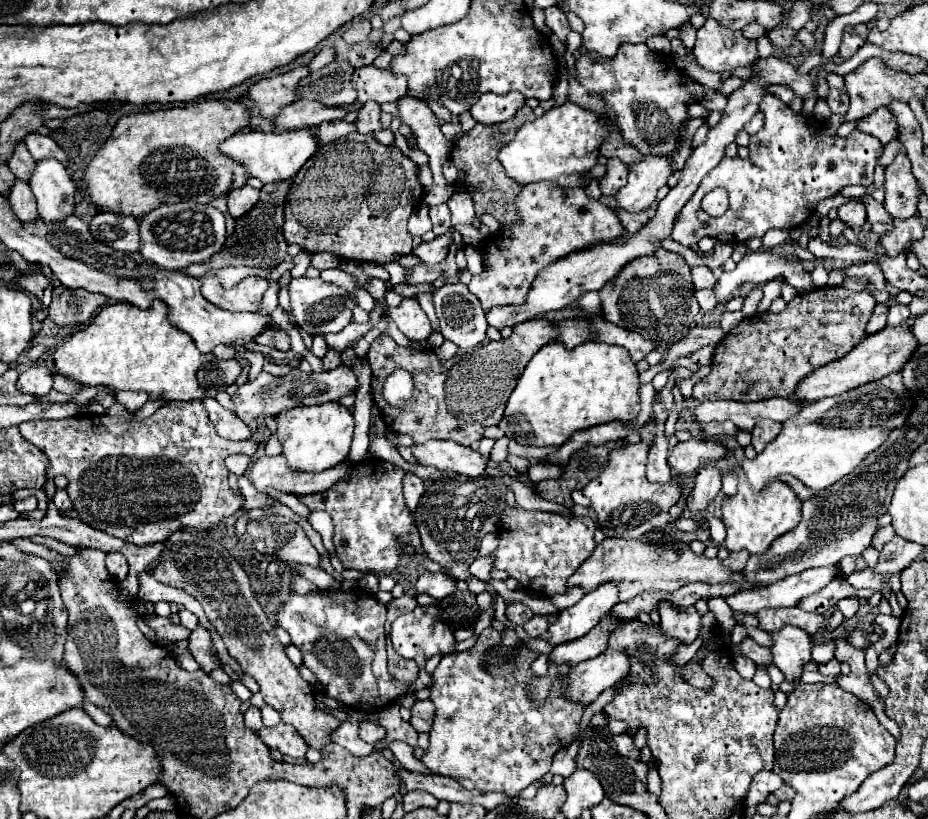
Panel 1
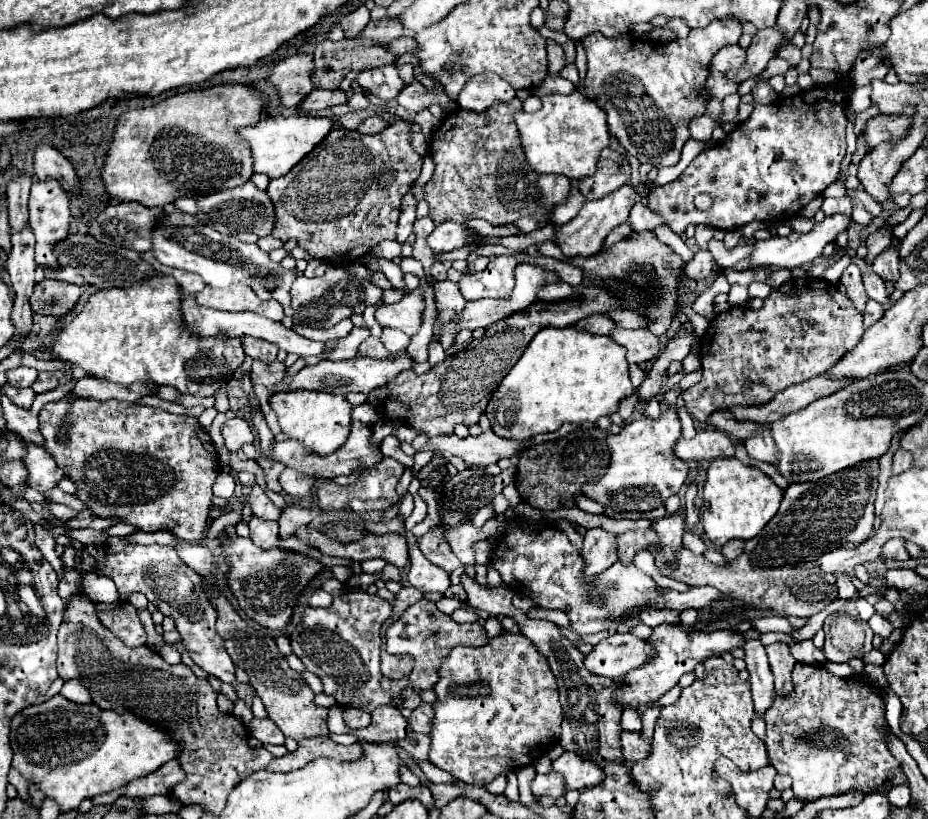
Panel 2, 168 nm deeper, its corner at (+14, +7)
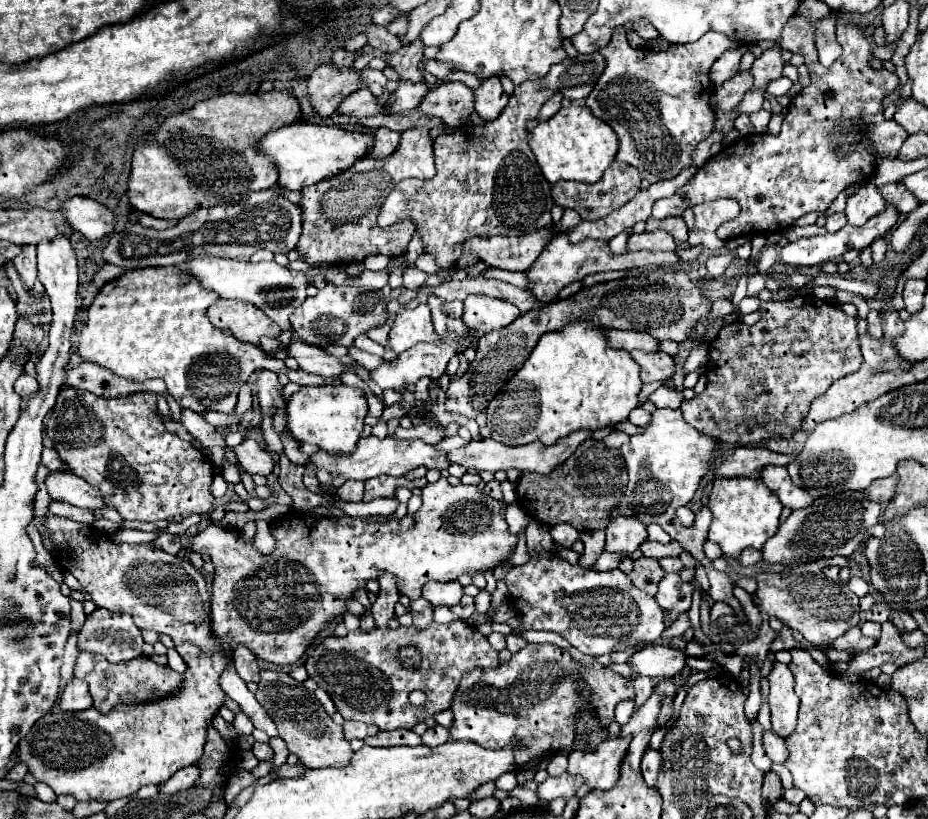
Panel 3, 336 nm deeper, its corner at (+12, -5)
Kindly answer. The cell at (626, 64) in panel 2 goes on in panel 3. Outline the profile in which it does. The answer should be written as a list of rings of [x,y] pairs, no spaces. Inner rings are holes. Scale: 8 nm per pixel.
[[[624,27],[616,29],[612,35],[610,45],[600,49],[600,55],[606,61],[606,67],[596,81],[592,93],[586,99],[588,109],[606,121],[618,135],[620,147],[616,161],[628,163],[640,171],[640,177],[648,179],[650,183],[676,177],[676,173],[688,165],[692,165],[692,153],[696,151],[698,143],[704,141],[710,131],[714,129],[714,109],[710,105],[710,79],[708,71],[712,63],[728,49],[738,49],[740,43],[726,37],[724,33],[710,31],[700,37],[696,43],[688,45],[672,45],[668,51],[648,51],[648,49],[634,49],[628,45]]]

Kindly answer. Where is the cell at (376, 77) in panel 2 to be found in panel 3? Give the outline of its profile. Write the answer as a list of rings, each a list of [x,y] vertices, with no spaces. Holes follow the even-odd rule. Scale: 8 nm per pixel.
[[[400,81],[398,89],[394,91],[394,103],[390,107],[390,113],[404,113],[408,109],[414,109],[420,103],[420,97],[428,91],[426,81],[420,83],[410,83],[410,81]]]

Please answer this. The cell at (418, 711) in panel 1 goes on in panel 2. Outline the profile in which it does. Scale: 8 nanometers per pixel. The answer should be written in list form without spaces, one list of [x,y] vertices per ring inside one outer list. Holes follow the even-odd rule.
[[[422,703],[418,709],[412,711],[412,717],[408,719],[410,727],[416,731],[416,733],[424,733],[424,735],[430,735],[430,721],[434,719],[434,709],[432,705],[428,703]]]

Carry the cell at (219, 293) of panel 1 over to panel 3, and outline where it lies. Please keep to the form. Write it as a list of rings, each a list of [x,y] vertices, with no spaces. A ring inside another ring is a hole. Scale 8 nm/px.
[[[216,301],[208,309],[208,319],[214,327],[230,331],[236,339],[258,345],[260,337],[278,337],[280,329],[268,321],[264,311],[248,305],[248,301]]]

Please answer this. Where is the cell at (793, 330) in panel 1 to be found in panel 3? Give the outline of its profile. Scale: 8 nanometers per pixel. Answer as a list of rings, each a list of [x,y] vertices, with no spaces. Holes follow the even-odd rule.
[[[798,293],[786,301],[762,301],[760,315],[760,321],[752,327],[734,321],[720,329],[718,337],[708,345],[708,385],[704,393],[680,405],[684,419],[694,429],[722,443],[756,445],[768,437],[790,437],[804,419],[810,401],[822,395],[836,379],[858,371],[862,363],[854,317],[812,293]]]

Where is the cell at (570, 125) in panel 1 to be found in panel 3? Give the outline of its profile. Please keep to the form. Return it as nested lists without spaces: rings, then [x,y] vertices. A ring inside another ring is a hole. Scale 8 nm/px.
[[[574,105],[568,109],[560,109],[548,121],[538,123],[530,131],[528,143],[536,155],[542,175],[550,181],[550,185],[556,185],[562,179],[582,183],[600,181],[618,151],[616,133],[612,131],[612,127],[606,125],[602,119],[594,117],[592,113],[588,113],[588,107],[574,107]]]

